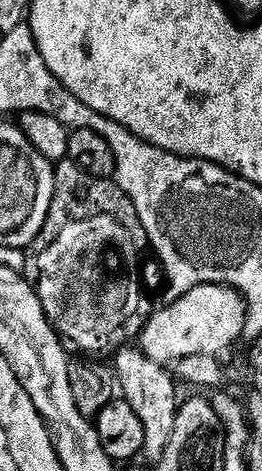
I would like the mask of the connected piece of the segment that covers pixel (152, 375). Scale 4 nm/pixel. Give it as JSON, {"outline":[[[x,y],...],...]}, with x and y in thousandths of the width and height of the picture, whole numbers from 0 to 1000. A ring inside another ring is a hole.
{"outline":[[[515,735],[454,741],[450,747],[435,749],[431,764],[439,764],[431,790],[447,800],[466,847],[481,849],[492,862],[508,862],[534,887],[546,890],[561,943],[576,947],[584,943],[595,943],[595,947],[634,943],[645,921],[660,913],[676,873],[676,847],[668,849],[672,800],[626,775],[576,764]],[[607,875],[622,883],[607,883]]]}

